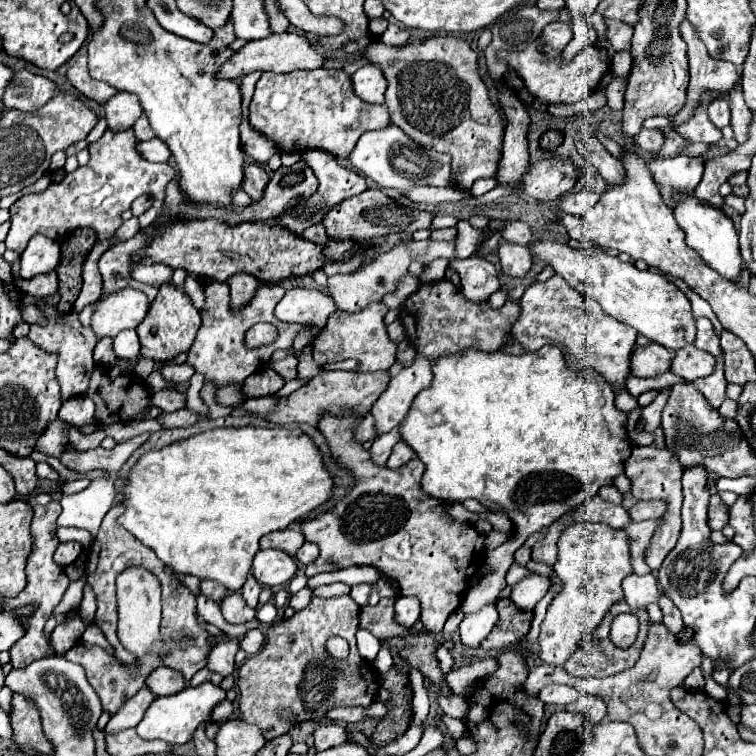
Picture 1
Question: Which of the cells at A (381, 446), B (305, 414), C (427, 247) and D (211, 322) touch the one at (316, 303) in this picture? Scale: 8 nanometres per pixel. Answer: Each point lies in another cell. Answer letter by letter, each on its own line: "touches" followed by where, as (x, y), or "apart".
A: apart
B: apart
C: touches (332, 299)
D: touches (285, 321)

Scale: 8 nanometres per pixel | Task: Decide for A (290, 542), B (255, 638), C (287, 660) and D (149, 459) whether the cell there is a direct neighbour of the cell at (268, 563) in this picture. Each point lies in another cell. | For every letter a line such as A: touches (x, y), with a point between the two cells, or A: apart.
A: touches (278, 549)
B: apart
C: apart
D: touches (252, 559)

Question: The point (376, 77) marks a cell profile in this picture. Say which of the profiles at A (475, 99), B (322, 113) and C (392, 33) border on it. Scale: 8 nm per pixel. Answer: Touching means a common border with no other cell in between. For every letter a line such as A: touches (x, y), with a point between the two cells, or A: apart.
A: touches (385, 78)
B: touches (360, 97)
C: apart

